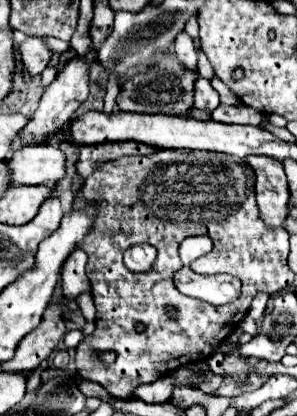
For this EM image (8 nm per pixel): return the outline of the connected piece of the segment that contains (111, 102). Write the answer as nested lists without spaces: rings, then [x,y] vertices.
[[[112,75],[112,77],[108,79],[107,91],[104,98],[104,113],[108,113],[109,115],[114,111],[118,93],[120,93],[120,87],[118,87],[118,77],[116,77],[116,75]]]

